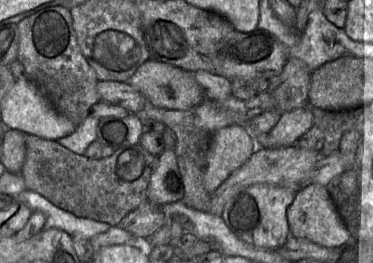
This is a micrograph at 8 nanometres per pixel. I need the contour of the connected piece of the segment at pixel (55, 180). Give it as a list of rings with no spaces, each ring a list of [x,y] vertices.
[[[25,135],[26,157],[20,172],[26,189],[34,191],[55,206],[77,217],[118,225],[121,220],[140,204],[148,200],[147,190],[151,174],[157,167],[157,156],[149,153],[140,143],[117,148],[109,157],[91,159],[60,145],[56,140],[47,140],[35,135]]]

